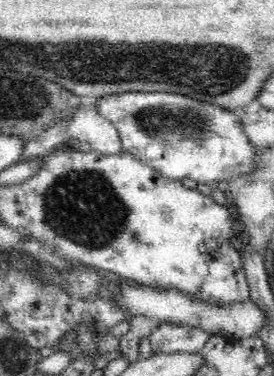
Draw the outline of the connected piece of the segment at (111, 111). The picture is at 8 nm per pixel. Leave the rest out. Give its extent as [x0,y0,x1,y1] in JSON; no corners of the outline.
[96,91,258,186]

